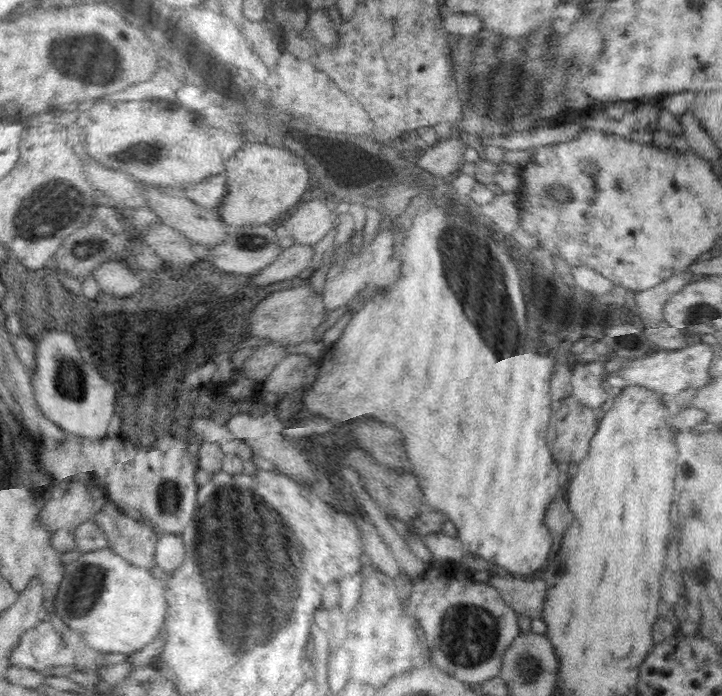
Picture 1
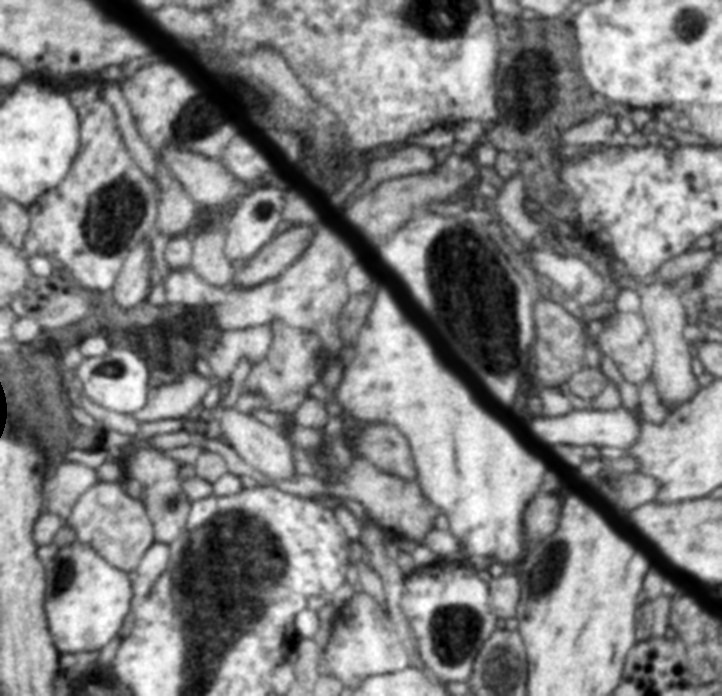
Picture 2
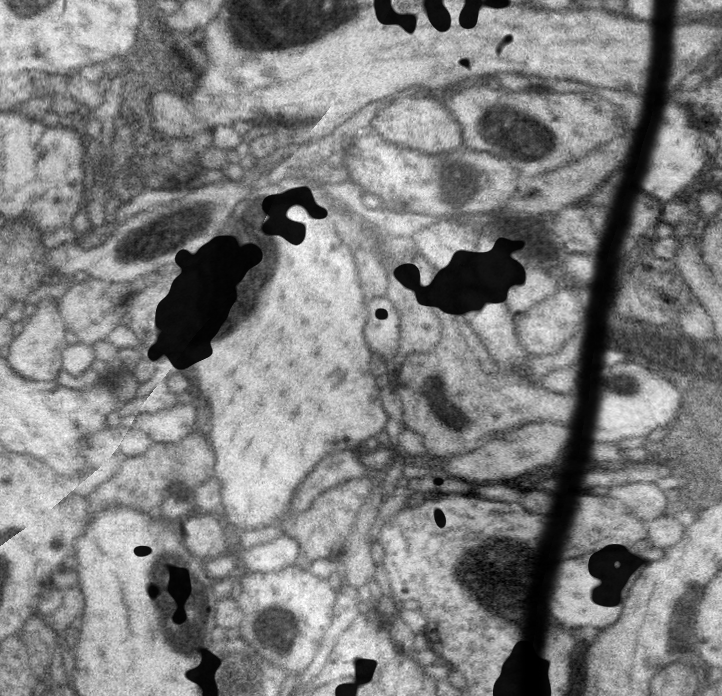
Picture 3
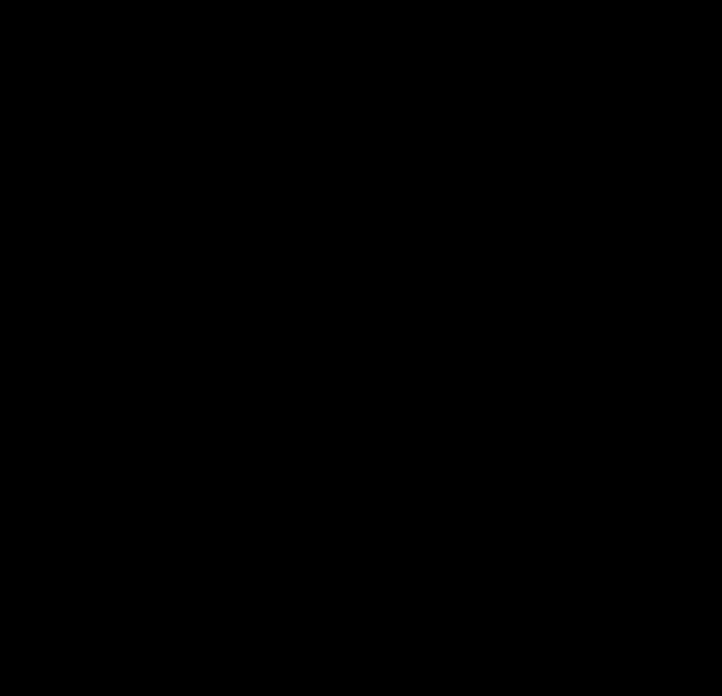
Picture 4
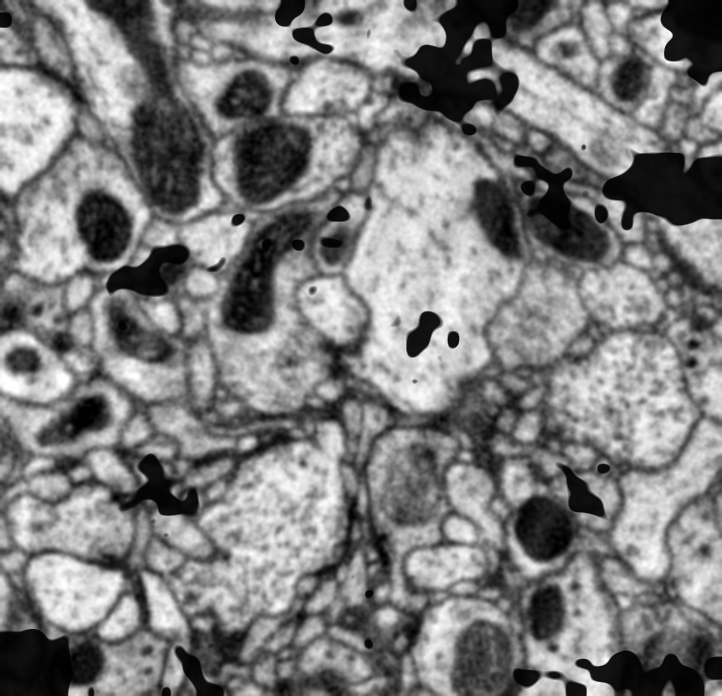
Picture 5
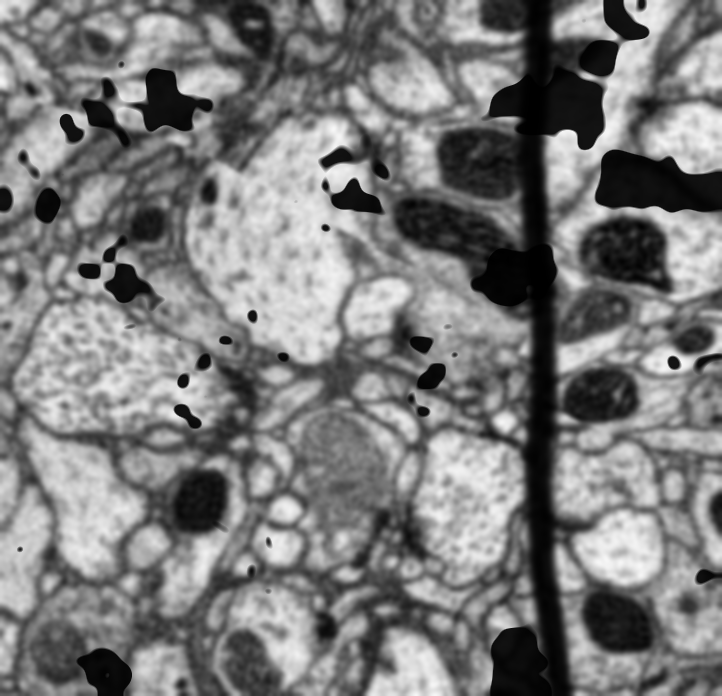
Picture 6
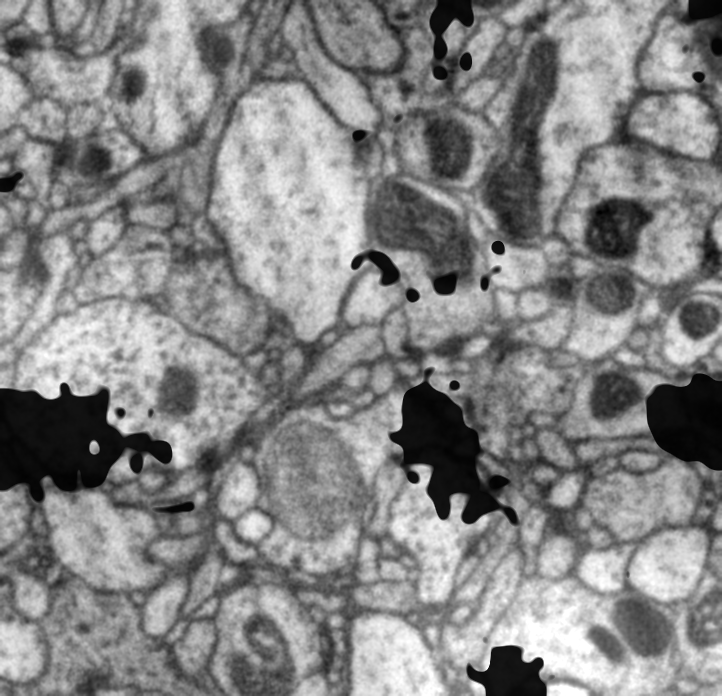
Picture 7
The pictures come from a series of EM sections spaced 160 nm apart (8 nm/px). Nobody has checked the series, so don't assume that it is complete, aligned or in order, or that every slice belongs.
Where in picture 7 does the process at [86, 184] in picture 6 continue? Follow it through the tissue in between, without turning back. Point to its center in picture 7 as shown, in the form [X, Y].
[102, 233]

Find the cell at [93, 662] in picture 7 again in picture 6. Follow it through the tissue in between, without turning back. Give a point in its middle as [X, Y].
[75, 647]

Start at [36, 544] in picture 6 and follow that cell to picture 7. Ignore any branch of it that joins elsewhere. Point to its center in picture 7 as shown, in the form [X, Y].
[30, 598]

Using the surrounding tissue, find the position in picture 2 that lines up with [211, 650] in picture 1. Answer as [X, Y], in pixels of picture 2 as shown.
[175, 656]

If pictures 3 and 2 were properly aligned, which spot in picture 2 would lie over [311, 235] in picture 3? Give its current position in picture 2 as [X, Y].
[395, 238]

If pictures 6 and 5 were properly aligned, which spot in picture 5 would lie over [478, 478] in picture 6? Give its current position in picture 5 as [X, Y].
[282, 487]

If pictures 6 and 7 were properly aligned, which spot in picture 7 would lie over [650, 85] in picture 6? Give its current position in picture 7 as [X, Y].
[646, 79]

